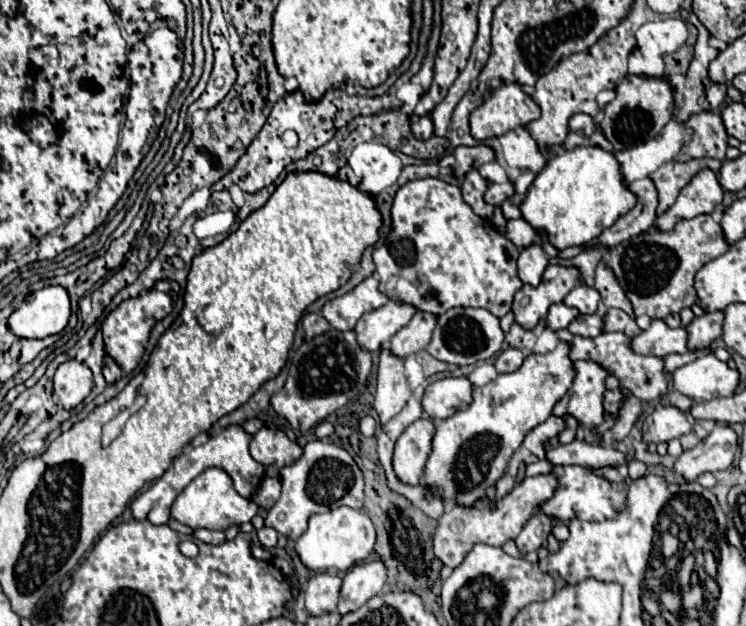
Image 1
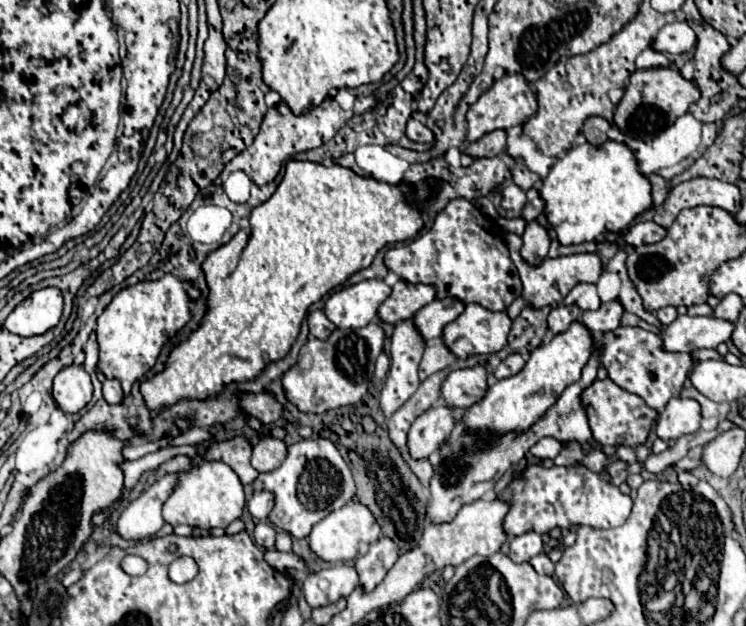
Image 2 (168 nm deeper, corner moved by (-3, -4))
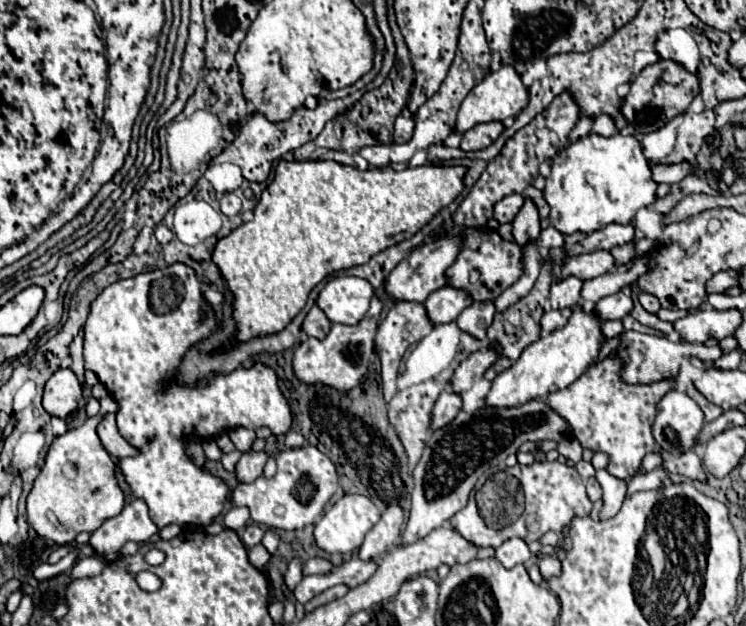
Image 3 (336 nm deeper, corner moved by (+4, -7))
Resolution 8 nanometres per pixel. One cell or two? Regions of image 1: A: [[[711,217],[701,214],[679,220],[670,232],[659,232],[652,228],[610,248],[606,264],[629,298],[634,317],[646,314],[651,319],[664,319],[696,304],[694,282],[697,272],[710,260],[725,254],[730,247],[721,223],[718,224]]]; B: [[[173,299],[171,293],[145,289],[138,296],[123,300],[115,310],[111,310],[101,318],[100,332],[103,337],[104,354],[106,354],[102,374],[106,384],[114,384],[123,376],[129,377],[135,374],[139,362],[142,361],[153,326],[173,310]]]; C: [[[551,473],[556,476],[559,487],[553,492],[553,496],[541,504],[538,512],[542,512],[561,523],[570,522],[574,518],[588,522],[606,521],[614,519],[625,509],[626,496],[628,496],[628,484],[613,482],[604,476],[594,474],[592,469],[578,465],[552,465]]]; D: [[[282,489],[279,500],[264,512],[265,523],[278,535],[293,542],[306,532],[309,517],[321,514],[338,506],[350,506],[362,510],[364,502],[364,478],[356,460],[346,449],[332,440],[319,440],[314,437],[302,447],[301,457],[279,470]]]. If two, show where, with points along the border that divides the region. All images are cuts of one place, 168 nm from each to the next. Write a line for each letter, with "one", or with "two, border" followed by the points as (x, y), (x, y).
A: one
B: two, border (105, 355), (114, 362), (124, 375)
C: one
D: one

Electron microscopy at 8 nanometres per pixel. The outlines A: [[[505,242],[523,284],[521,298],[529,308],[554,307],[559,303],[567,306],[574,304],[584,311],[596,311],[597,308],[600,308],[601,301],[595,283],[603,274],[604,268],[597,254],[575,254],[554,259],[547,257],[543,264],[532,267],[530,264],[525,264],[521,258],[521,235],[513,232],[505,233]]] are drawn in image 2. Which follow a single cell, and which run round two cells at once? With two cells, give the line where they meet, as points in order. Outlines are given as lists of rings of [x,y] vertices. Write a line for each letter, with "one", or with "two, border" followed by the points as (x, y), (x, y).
A: two, border (594, 283), (579, 282), (563, 298), (563, 302)

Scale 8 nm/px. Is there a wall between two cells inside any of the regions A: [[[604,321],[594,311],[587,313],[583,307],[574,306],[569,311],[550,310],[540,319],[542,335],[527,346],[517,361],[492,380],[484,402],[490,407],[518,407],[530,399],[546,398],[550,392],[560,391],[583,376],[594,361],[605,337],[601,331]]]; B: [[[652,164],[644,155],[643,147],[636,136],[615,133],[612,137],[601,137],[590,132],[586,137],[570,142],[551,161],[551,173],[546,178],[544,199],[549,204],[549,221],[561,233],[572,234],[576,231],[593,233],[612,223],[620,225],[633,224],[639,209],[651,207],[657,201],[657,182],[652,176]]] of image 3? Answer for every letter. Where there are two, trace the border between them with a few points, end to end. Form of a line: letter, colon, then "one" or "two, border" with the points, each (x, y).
A: two, border (569, 313), (568, 321), (561, 328), (542, 333)
B: one

